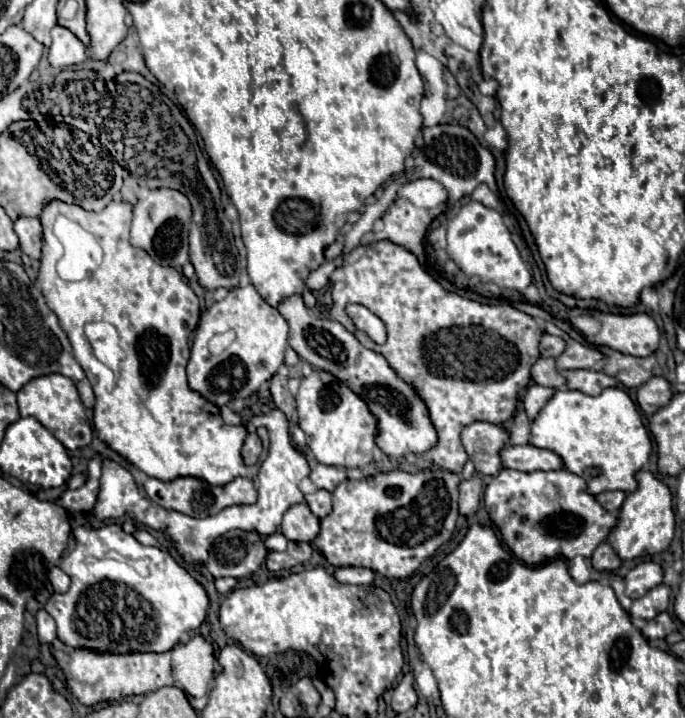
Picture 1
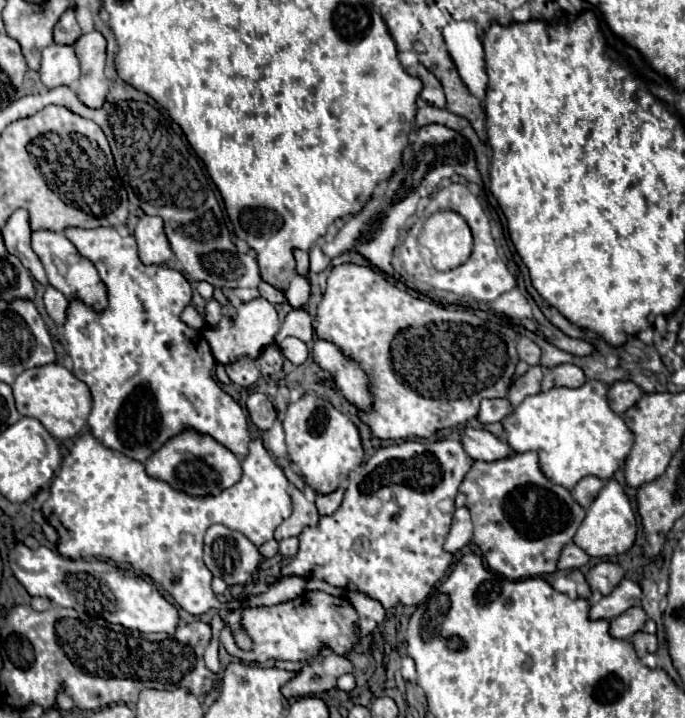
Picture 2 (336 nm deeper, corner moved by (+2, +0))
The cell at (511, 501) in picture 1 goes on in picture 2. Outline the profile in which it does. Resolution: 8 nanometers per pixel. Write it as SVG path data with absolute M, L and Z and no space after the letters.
M517 453L513 457L493 463L475 461L459 491L463 491L467 497L465 505L471 511L471 519L475 525L473 543L481 549L489 567L505 575L507 579L527 579L555 573L563 547L573 541L579 525L587 515L587 511L579 507L579 503L575 503L573 495L565 487L553 485L543 475L537 453Z

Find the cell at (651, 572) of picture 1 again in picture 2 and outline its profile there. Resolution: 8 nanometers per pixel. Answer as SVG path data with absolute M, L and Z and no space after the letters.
M603 561L599 565L595 565L589 573L587 573L587 581L591 585L593 591L599 591L603 595L609 595L617 585L619 581L625 577L625 571L621 569L621 565L617 563L609 563L609 561Z

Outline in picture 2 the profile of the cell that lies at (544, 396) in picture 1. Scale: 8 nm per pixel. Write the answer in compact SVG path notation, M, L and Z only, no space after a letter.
M507 397L505 399L483 399L477 419L481 423L497 423L497 421L503 421L511 411L513 407Z

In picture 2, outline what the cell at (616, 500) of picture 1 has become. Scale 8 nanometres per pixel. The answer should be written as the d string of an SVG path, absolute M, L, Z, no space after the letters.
M585 477L585 479L581 479L575 487L573 487L573 491L571 491L571 495L575 497L575 501L581 505L581 507L589 507L591 503L593 503L593 499L599 495L599 491L605 487L605 483L601 481L601 479L597 479L597 477Z

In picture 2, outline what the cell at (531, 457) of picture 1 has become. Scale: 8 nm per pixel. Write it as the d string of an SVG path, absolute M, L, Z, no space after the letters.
M467 427L463 431L461 443L465 447L465 453L475 461L491 463L491 461L499 461L499 459L507 459L507 457L515 455L515 451L507 443L503 443L499 437L495 437L487 429Z

